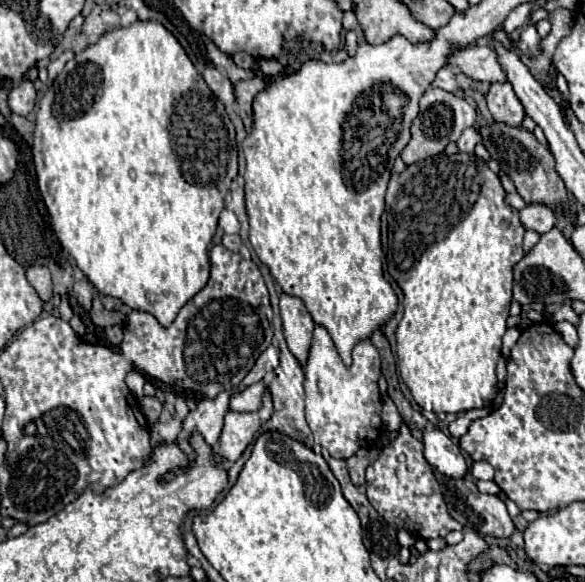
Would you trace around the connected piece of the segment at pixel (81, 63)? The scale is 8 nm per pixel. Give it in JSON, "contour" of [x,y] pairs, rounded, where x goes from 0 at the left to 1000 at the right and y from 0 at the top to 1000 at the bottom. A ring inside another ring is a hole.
{"contour":[[[231,34],[217,48],[193,48],[179,55],[166,76],[128,93],[128,100],[111,110],[108,124],[97,127],[91,144],[80,151],[63,189],[56,278],[60,278],[60,296],[63,296],[63,316],[77,344],[77,354],[84,361],[87,388],[104,423],[115,430],[118,440],[128,443],[132,460],[152,478],[152,485],[169,498],[169,505],[197,509],[227,533],[248,533],[262,540],[275,560],[289,560],[306,540],[306,533],[354,488],[357,419],[371,392],[371,375],[378,361],[385,357],[385,337],[395,316],[391,299],[388,299],[391,292],[388,271],[398,271],[402,265],[405,265],[402,220],[381,186],[381,175],[357,155],[357,148],[350,144],[347,131],[330,113],[326,100],[320,96],[306,69],[268,34]],[[309,168],[330,172],[330,182],[326,179],[306,182]],[[289,220],[309,220],[309,237],[303,234],[303,268],[292,251]]]}

